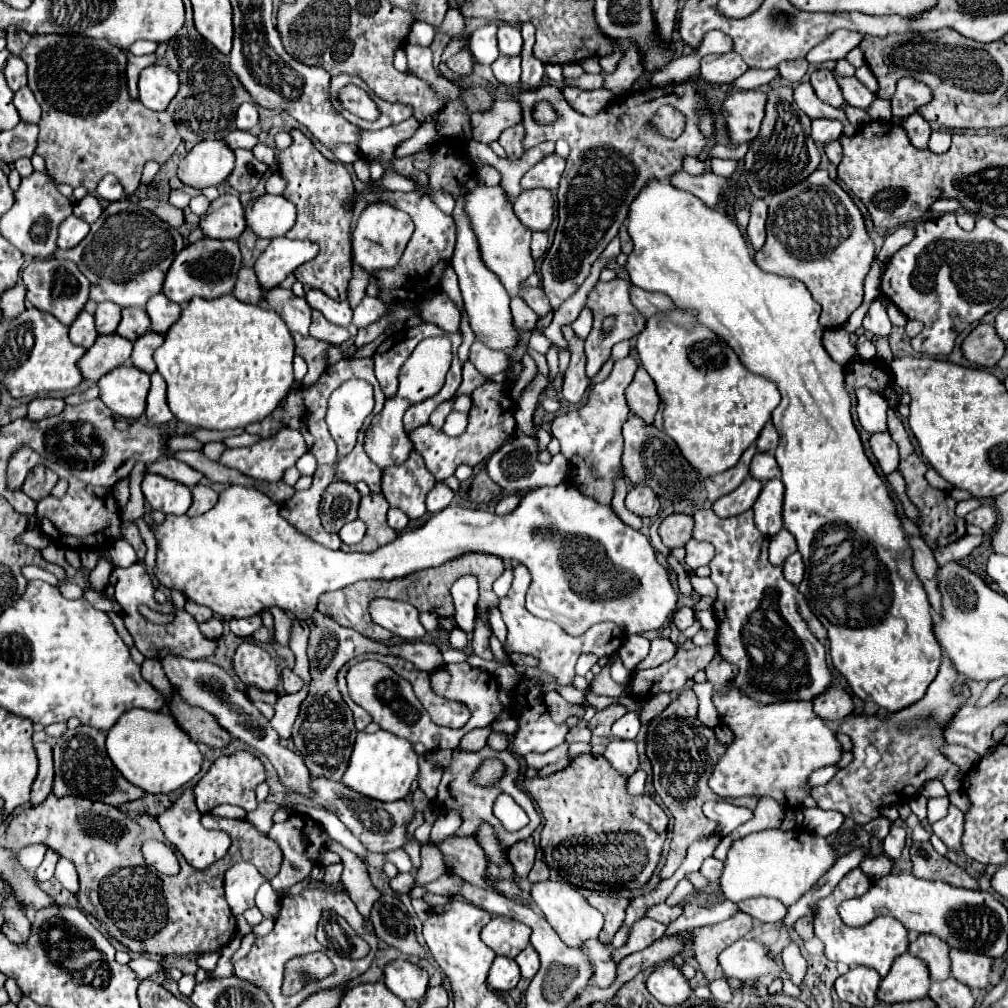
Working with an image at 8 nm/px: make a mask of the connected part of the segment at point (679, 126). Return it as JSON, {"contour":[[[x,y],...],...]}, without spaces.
{"contour":[[[664,107],[664,109],[656,111],[656,115],[652,117],[650,123],[666,139],[680,137],[680,133],[684,129],[684,117],[680,113],[676,113],[676,109],[672,109],[672,107]]]}

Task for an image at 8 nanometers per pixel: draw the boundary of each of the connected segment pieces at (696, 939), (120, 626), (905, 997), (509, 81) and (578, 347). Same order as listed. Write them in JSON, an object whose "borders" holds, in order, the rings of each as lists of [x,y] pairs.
{"borders":[[[[736,913],[734,917],[708,925],[708,927],[698,927],[690,931],[690,943],[694,947],[694,955],[700,963],[700,971],[708,981],[724,977],[720,965],[718,965],[718,955],[732,945],[734,941],[742,939],[748,935],[752,929],[752,917],[748,913]]],[[[114,611],[112,613],[108,613],[108,617],[112,619],[112,623],[114,623],[114,627],[116,627],[116,631],[118,631],[118,635],[124,639],[124,643],[130,647],[134,641],[132,641],[132,637],[130,637],[130,633],[128,633],[128,629],[124,627],[124,623],[122,623],[122,619],[120,619],[120,615],[116,615]]],[[[904,953],[892,963],[890,973],[880,981],[878,999],[884,1003],[914,1001],[928,995],[930,983],[932,981],[924,961],[912,953]]],[[[500,55],[494,63],[492,63],[492,71],[498,83],[502,85],[518,85],[520,81],[520,57],[508,57],[508,55]]],[[[570,325],[562,327],[562,335],[572,351],[572,359],[570,359],[570,365],[568,365],[568,371],[564,377],[564,385],[562,385],[562,397],[568,403],[580,403],[580,399],[584,397],[584,393],[590,385],[590,379],[584,373],[584,363],[586,363],[584,341],[572,333]]]]}

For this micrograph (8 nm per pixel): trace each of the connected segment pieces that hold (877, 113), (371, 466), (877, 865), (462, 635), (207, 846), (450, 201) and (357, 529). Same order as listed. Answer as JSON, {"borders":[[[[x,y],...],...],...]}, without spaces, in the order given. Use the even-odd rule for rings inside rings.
{"borders":[[[[874,99],[872,109],[868,109],[868,115],[870,115],[874,121],[890,121],[890,119],[892,119],[892,115],[890,115],[890,101]]],[[[368,421],[364,423],[358,443],[354,447],[354,451],[346,457],[342,457],[338,461],[336,467],[336,479],[344,481],[344,483],[358,483],[364,481],[370,491],[380,491],[380,467],[376,463],[372,463],[364,451],[364,431],[368,427]]],[[[878,855],[878,857],[866,857],[860,863],[860,869],[870,877],[870,879],[880,879],[884,875],[888,875],[892,871],[894,861],[886,855]]],[[[455,627],[454,631],[450,633],[450,645],[452,645],[454,649],[466,649],[466,647],[468,647],[467,634],[460,628]]],[[[186,789],[186,791],[182,793],[182,797],[180,797],[174,805],[170,805],[170,807],[158,817],[158,823],[160,823],[160,827],[162,827],[164,835],[166,835],[166,839],[184,855],[184,859],[186,859],[192,867],[196,867],[196,869],[206,869],[206,867],[210,867],[212,863],[220,861],[220,859],[228,853],[232,841],[224,831],[217,831],[216,834],[216,831],[210,831],[202,827],[200,817],[202,817],[202,813],[200,813],[198,807],[194,805],[194,791],[192,791],[192,789]]],[[[434,191],[430,192],[430,196],[435,202],[435,204],[447,214],[452,214],[452,211],[455,207],[455,200],[453,197],[444,191]]],[[[356,519],[356,521],[350,521],[350,523],[346,523],[342,529],[340,529],[340,539],[344,541],[344,543],[360,543],[362,539],[364,539],[364,535],[366,535],[366,525],[360,521],[360,519]]]]}

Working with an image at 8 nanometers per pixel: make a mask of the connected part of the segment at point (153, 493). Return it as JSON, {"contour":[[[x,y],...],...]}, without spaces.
{"contour":[[[144,475],[142,493],[154,511],[172,515],[186,513],[192,503],[192,493],[186,485],[180,485],[160,475]]]}

